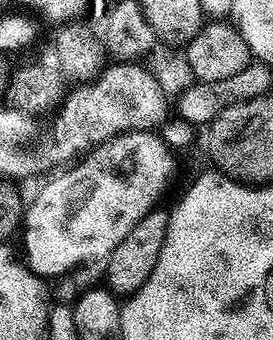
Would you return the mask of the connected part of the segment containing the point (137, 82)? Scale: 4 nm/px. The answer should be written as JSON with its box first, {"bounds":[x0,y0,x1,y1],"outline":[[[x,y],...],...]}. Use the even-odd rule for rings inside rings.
{"bounds":[34,61,169,175],"outline":[[[130,61],[116,62],[113,65],[115,67],[104,66],[98,79],[76,86],[66,96],[59,135],[61,147],[51,137],[49,130],[43,129],[39,133],[39,144],[34,148],[36,174],[42,175],[45,171],[54,170],[53,161],[60,155],[61,148],[79,157],[105,140],[126,131],[155,131],[162,128],[169,119],[169,96],[154,79],[151,70],[139,65],[138,62]]]}

